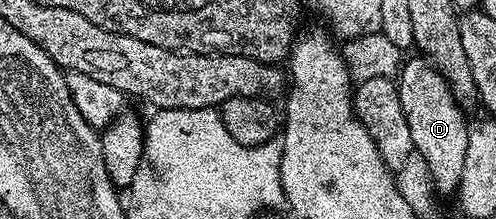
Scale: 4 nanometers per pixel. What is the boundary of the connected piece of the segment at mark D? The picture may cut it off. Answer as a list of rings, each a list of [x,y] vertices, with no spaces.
[[[421,55],[408,56],[401,62],[396,77],[400,107],[408,119],[408,131],[412,135],[414,152],[428,163],[428,171],[439,194],[457,194],[460,175],[464,175],[464,155],[468,151],[468,135],[471,126],[466,125],[463,106],[452,95],[448,83]]]

